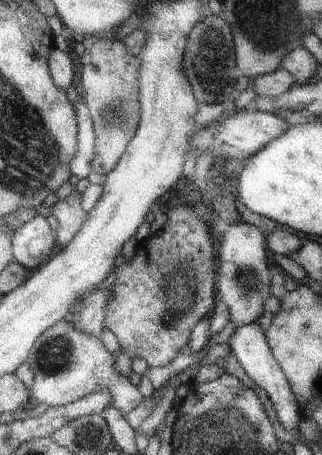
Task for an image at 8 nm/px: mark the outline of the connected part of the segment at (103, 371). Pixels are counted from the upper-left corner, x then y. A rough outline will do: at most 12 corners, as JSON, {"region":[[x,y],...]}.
{"region":[[60,321],[28,360],[34,402],[100,390],[137,412],[145,398],[100,337]]}

